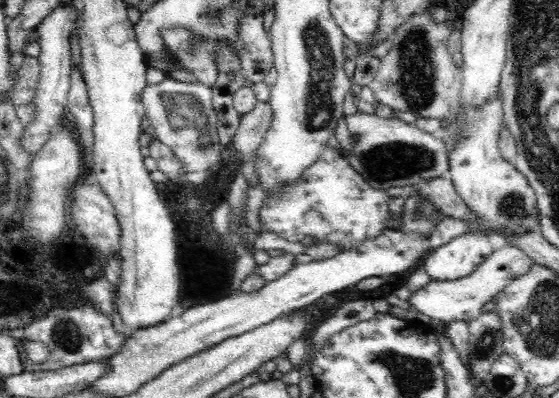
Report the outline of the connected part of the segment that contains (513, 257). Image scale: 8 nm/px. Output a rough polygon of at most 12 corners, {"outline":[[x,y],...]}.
{"outline":[[512,244],[456,280],[412,290],[414,311],[470,322],[533,260]]}

